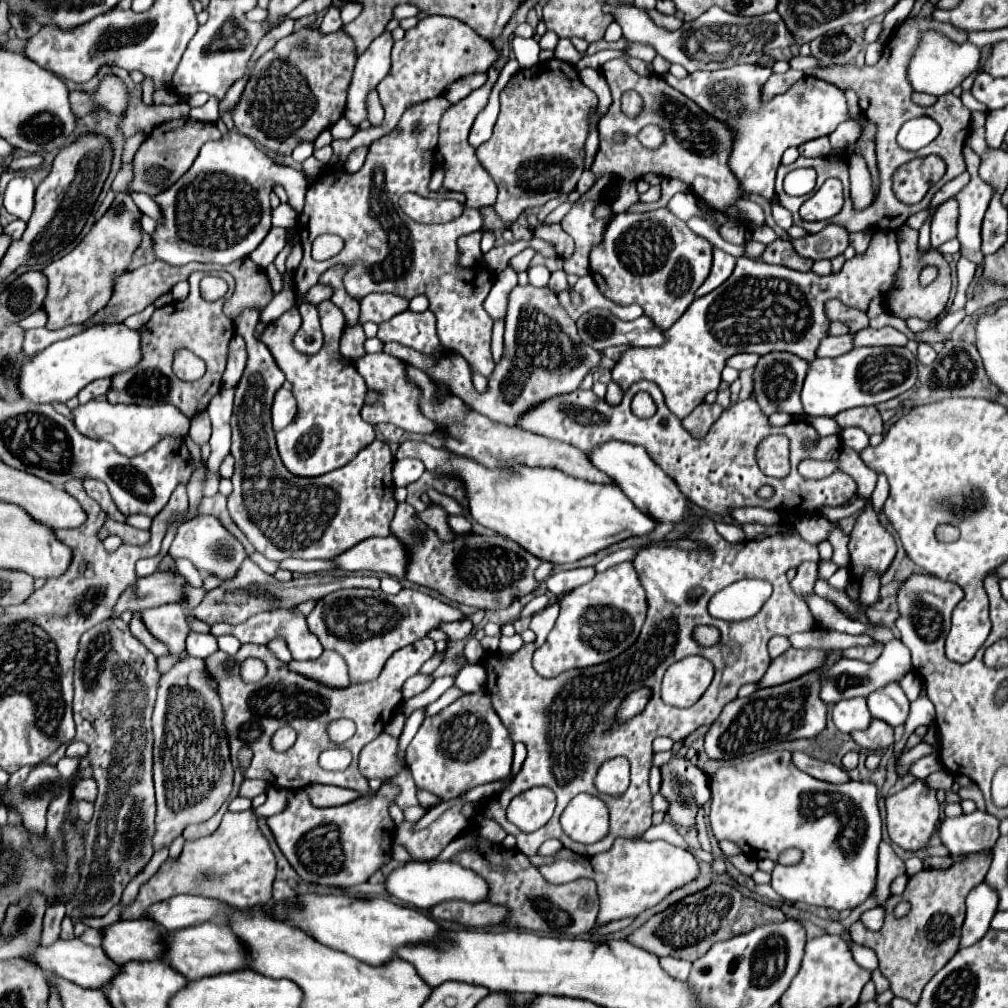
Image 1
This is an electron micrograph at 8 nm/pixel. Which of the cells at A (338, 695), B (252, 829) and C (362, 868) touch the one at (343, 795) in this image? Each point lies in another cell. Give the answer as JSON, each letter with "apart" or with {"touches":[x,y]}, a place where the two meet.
{"A":{"touches":[335,785]},"B":"apart","C":{"touches":[326,806]}}

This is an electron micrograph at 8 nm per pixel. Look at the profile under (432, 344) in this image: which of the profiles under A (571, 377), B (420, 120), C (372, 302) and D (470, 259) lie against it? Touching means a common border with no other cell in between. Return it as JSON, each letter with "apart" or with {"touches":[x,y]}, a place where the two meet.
{"A":{"touches":[417,351]},"B":{"touches":[437,333]},"C":{"touches":[392,316]},"D":"apart"}

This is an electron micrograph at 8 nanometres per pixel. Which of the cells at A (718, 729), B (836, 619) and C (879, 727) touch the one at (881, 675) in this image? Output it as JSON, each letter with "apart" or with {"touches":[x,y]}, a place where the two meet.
{"A":{"touches":[819,689]},"B":"apart","C":"apart"}

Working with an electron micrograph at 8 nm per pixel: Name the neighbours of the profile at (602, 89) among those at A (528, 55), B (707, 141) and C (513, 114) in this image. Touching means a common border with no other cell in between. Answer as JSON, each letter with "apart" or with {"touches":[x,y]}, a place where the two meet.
{"A":"apart","B":{"touches":[609,92]},"C":{"touches":[588,88]}}

